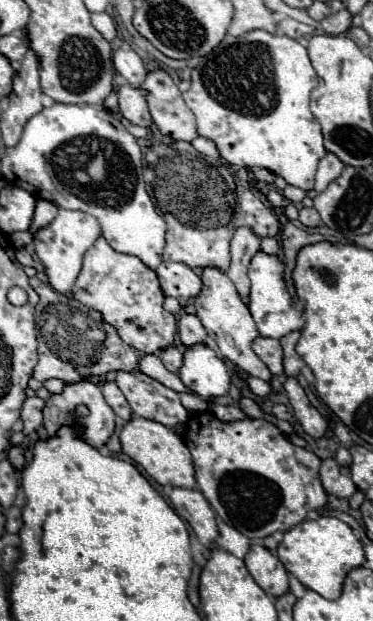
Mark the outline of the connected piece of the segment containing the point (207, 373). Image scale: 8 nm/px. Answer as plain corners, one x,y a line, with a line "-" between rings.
205,343
183,349
179,377
189,387
189,391
201,395
203,399
221,397
231,385
231,373
225,361

